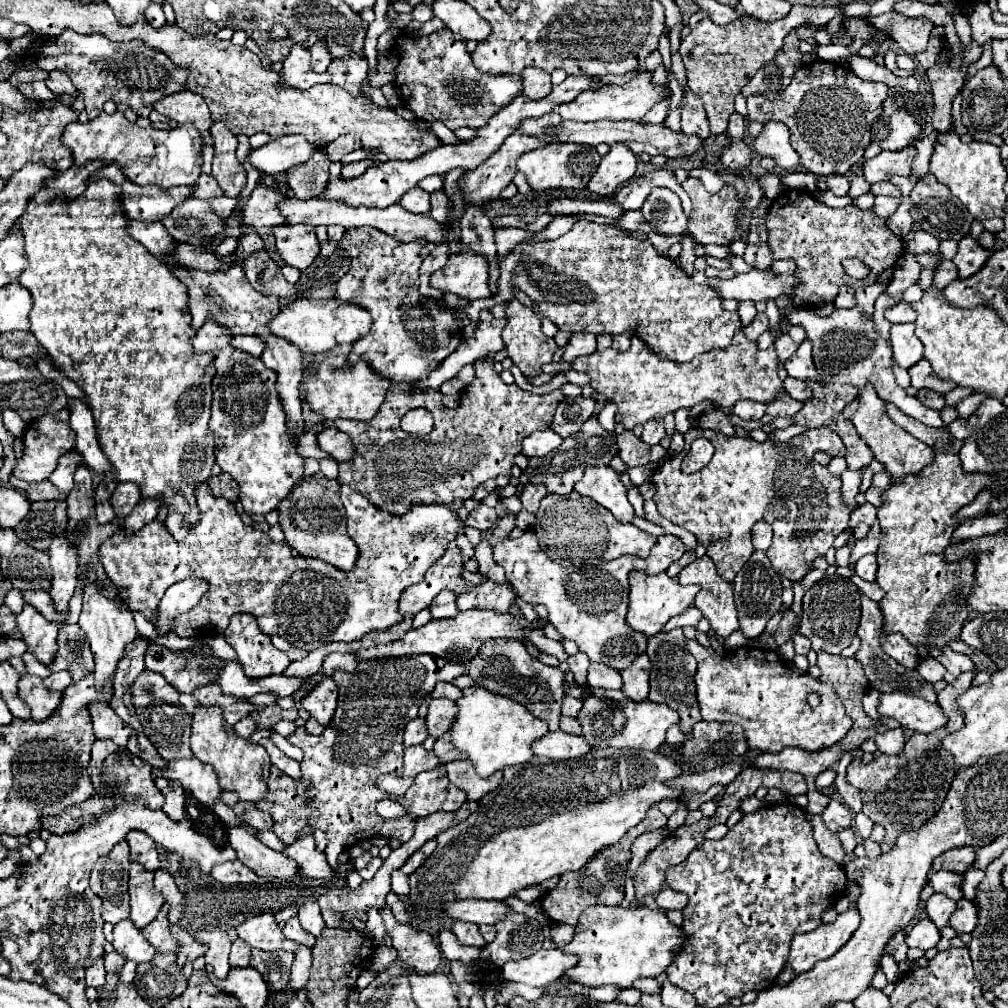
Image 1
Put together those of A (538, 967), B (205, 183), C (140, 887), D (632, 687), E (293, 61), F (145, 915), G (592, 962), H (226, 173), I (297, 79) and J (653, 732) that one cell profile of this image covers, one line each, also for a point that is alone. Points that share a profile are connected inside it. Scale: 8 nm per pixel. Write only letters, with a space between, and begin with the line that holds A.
A
B
C F
D
E I
G
H
J

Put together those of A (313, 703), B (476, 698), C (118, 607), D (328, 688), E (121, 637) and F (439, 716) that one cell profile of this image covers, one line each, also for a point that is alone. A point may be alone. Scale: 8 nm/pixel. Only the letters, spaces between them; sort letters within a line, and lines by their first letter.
A D
B
C E
F

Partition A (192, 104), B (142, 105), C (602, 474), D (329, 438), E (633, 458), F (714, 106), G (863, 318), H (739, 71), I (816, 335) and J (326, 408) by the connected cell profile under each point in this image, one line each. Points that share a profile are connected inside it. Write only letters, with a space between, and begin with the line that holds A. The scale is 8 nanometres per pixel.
A
B
C
D
E
F H
G I
J

